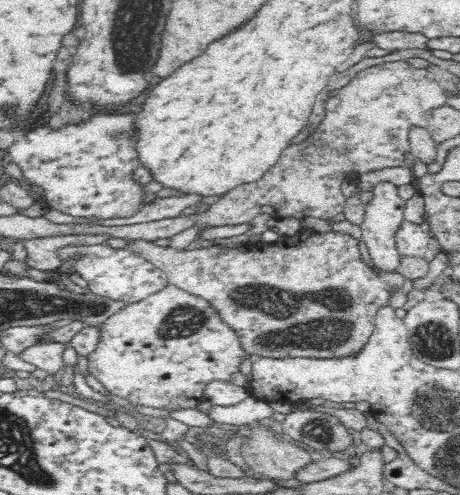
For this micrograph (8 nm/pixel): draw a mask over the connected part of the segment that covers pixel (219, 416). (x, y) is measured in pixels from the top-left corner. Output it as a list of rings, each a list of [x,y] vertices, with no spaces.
[[[250,395],[236,405],[211,404],[204,413],[214,422],[227,423],[228,425],[246,425],[246,423],[260,422],[262,419],[268,419],[271,422],[274,412],[269,403]]]

